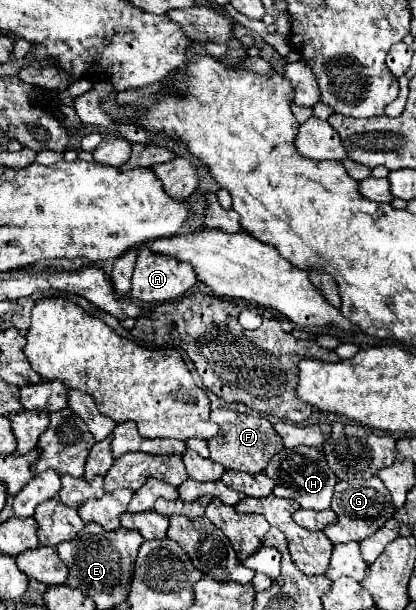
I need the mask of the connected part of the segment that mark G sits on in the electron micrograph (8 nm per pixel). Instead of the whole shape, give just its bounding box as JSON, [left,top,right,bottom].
[324,476,394,542]

